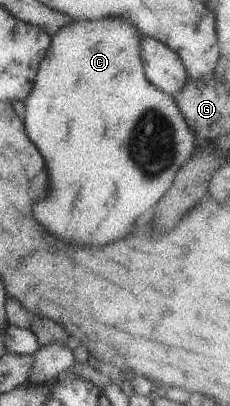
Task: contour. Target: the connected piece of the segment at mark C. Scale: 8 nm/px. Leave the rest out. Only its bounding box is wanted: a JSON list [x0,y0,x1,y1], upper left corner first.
[23,17,199,245]

